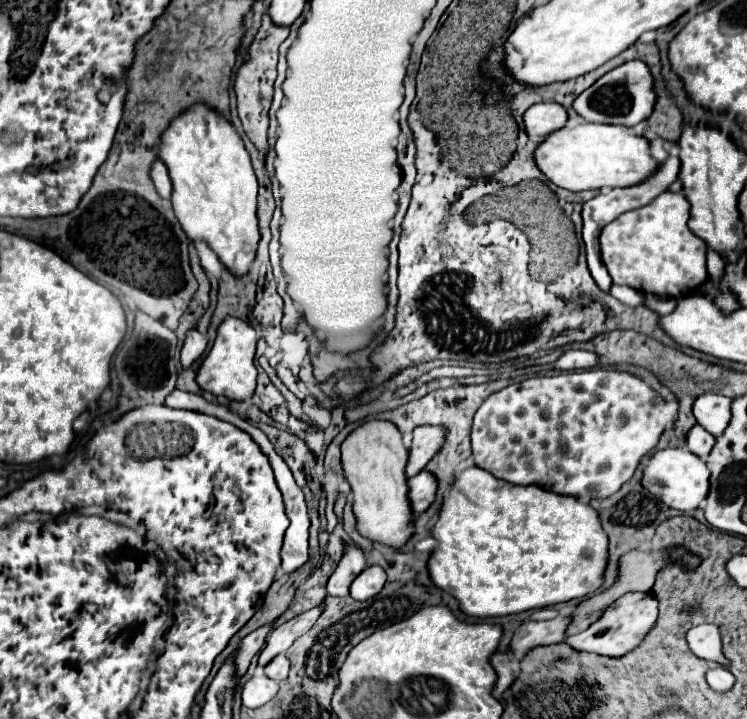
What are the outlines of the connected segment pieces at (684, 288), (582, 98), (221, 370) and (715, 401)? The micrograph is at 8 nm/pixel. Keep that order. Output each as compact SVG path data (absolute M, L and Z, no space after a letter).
M663 192L647 206L625 212L601 232L601 256L615 284L627 284L639 292L681 298L707 280L705 242L687 226L689 202L683 194Z
M641 60L625 62L623 66L607 72L601 76L593 86L589 86L585 92L581 92L575 102L573 110L585 120L585 122L599 122L599 124L619 124L619 126L635 126L643 120L647 120L653 112L655 104L655 92L653 92L653 76Z
M227 316L217 328L217 336L211 350L205 354L197 368L195 382L201 386L201 390L211 392L215 396L227 396L231 400L249 400L255 392L257 380L257 370L253 364L257 340L257 332L247 322L235 316Z
M703 394L693 404L693 416L713 436L719 436L731 420L731 398L721 394Z

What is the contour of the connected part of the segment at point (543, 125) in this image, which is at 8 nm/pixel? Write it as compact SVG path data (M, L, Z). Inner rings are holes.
M543 102L543 104L533 104L525 114L523 114L523 124L529 140L535 142L545 138L549 132L559 130L567 124L567 112L561 104L555 102Z

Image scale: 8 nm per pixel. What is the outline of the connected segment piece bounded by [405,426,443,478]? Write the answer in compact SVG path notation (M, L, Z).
M419 426L413 430L413 442L409 448L409 458L405 466L405 476L413 478L423 470L423 464L431 460L431 454L435 454L435 448L443 442L443 428L431 428L431 426Z

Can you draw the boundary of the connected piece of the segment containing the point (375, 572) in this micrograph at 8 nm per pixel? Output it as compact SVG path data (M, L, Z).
M367 566L351 584L349 594L355 600L369 600L371 596L379 594L387 576L381 566Z

